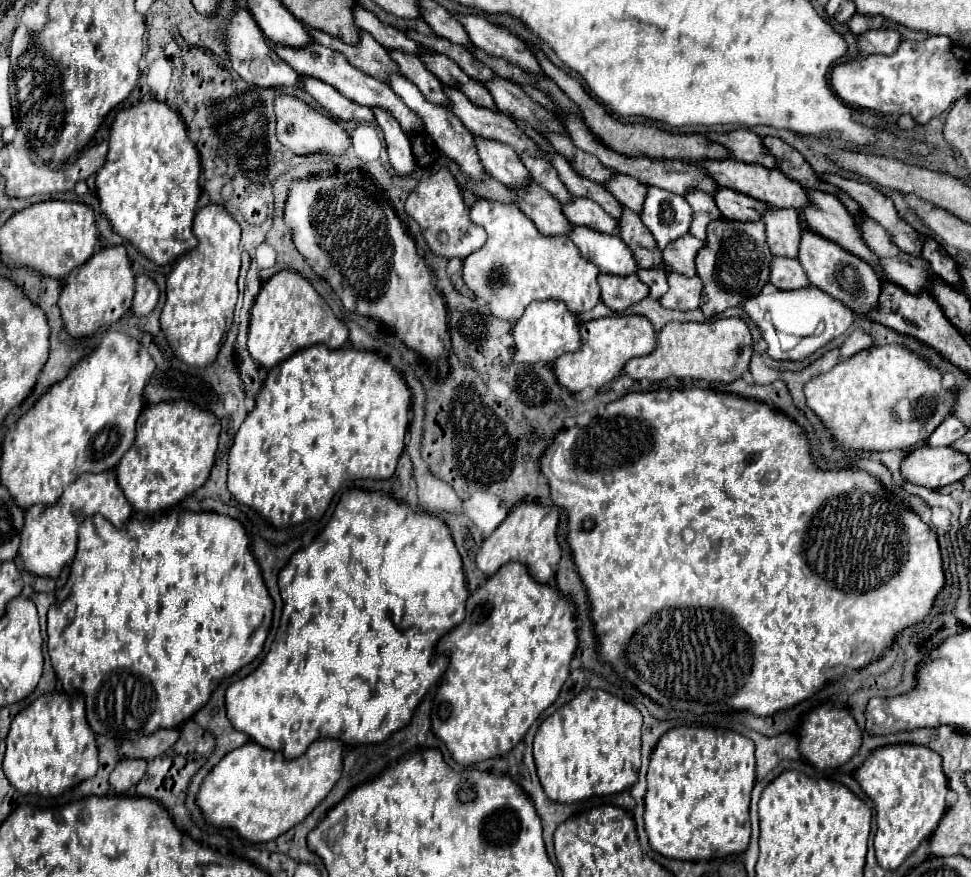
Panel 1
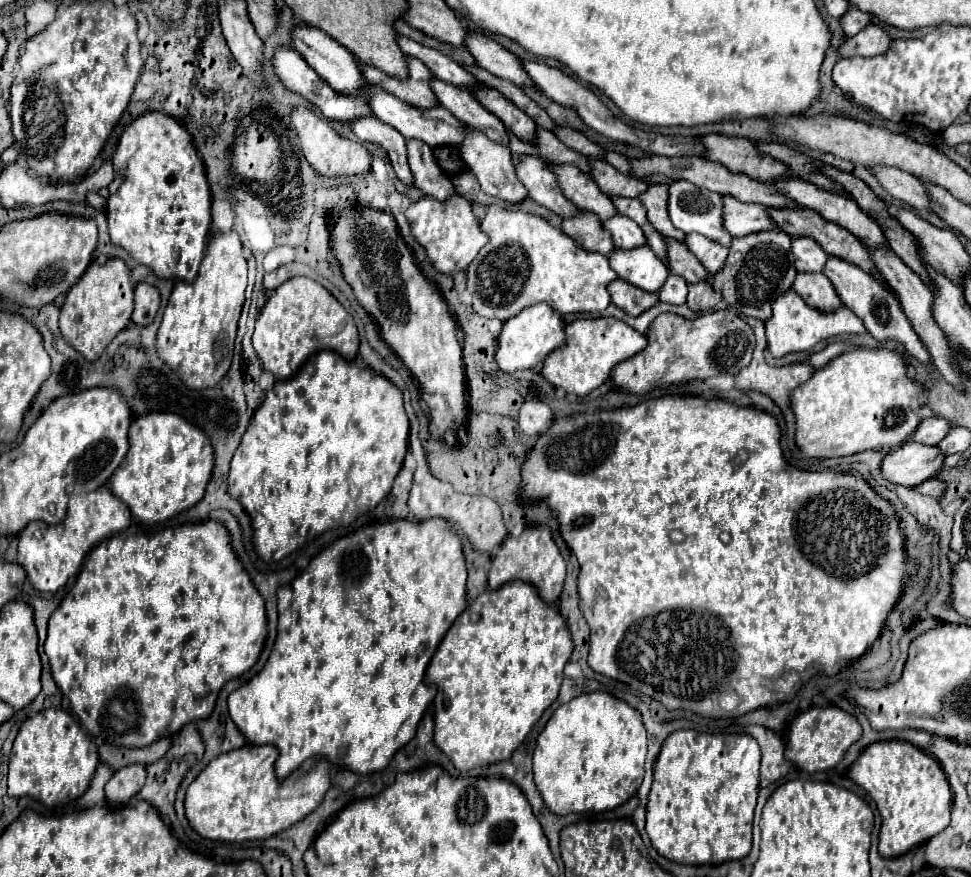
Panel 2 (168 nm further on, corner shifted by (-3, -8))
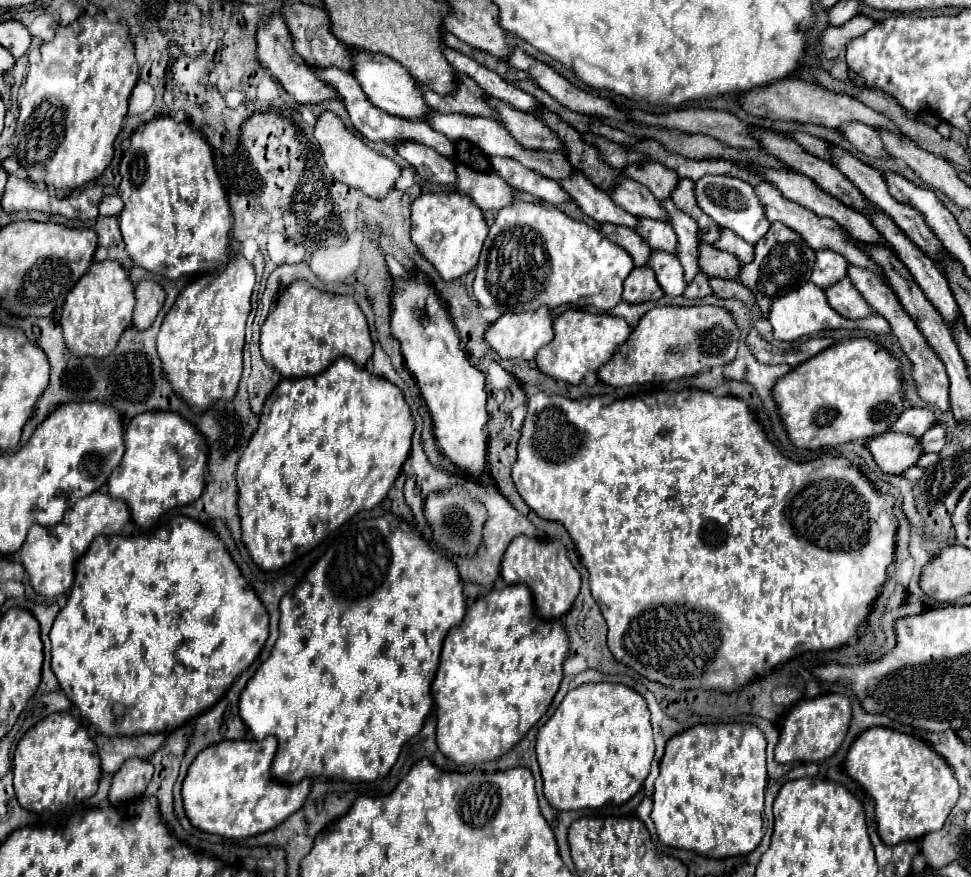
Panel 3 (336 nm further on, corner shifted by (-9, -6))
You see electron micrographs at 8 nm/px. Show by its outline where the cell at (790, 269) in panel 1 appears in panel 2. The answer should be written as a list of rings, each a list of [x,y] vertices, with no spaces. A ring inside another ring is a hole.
[[[798,274],[792,286],[812,308],[820,312],[832,312],[842,306],[832,282],[824,274]]]

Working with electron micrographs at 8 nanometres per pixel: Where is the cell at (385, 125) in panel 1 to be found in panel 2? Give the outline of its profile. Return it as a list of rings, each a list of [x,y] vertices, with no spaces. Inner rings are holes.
[[[408,140],[406,146],[408,146],[408,162],[416,178],[416,188],[420,188],[422,192],[426,192],[436,200],[444,200],[456,194],[452,180],[446,178],[438,162],[434,162],[434,152],[430,152],[430,146],[426,146],[426,142]]]

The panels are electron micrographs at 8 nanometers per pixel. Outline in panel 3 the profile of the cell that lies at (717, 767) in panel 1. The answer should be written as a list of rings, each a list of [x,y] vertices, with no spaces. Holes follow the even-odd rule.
[[[698,724],[668,740],[654,786],[652,820],[662,844],[682,848],[708,858],[730,858],[756,850],[765,830],[762,826],[766,776],[766,740],[752,724]]]

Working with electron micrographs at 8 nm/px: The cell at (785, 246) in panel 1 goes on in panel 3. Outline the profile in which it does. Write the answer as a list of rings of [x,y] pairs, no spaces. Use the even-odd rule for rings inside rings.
[[[828,248],[816,250],[816,262],[814,262],[814,270],[812,270],[810,280],[816,286],[826,288],[846,276],[846,266],[848,266],[848,262],[838,252],[832,252]]]

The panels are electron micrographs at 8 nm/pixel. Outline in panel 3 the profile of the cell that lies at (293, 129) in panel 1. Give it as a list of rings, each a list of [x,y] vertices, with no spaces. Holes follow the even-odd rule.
[[[322,112],[316,120],[314,126],[314,138],[320,144],[324,162],[332,174],[334,180],[344,182],[348,186],[354,186],[358,190],[362,190],[364,194],[372,196],[372,198],[384,198],[388,194],[388,190],[394,186],[396,178],[400,176],[400,166],[394,164],[392,160],[388,160],[386,156],[378,154],[376,150],[372,150],[370,146],[366,146],[350,128],[346,128],[342,124],[342,120],[332,114],[332,112]]]

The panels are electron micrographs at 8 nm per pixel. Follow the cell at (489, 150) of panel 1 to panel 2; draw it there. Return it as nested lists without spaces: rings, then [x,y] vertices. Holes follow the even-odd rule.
[[[526,156],[524,160],[520,160],[520,164],[516,164],[516,176],[526,186],[534,202],[550,208],[562,218],[572,218],[580,214],[580,208],[574,206],[568,198],[564,198],[552,170],[544,166],[542,160],[538,160],[536,156],[530,156],[530,158]]]

